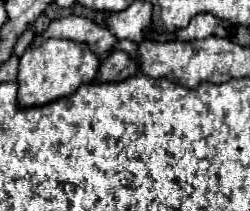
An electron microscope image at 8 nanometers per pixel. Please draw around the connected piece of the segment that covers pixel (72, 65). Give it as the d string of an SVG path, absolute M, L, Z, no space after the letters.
M49 38L39 48L31 48L21 56L17 74L17 84L19 84L17 102L21 108L51 104L63 96L73 94L81 84L93 82L97 68L99 68L99 58L89 50L87 44Z

